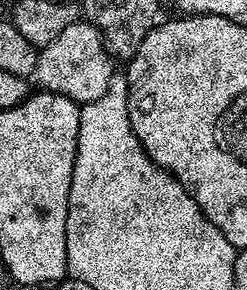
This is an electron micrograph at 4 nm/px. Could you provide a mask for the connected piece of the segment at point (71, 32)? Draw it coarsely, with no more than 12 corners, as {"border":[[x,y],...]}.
{"border":[[92,22],[39,50],[34,81],[80,104],[117,73]]}

